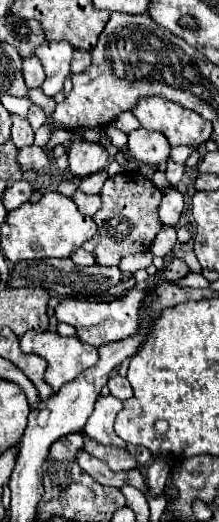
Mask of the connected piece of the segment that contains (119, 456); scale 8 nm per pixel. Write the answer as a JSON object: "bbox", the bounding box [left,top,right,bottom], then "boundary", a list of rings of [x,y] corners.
{"bbox":[81,432,137,470],"boundary":[[[81,432],[85,446],[83,450],[93,454],[95,458],[103,460],[111,470],[131,470],[137,466],[137,462],[131,458],[131,454],[125,448],[117,448],[117,446],[97,446],[97,442],[89,442],[89,438],[85,438],[85,432]]]}

